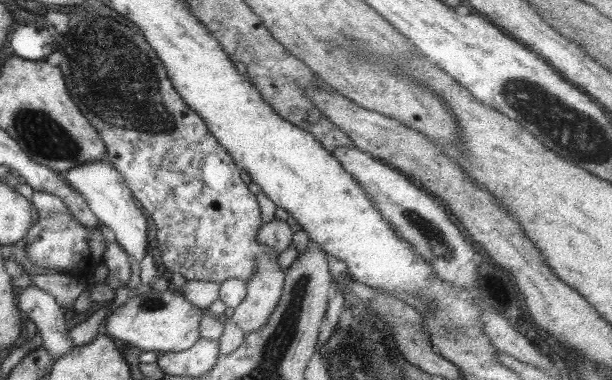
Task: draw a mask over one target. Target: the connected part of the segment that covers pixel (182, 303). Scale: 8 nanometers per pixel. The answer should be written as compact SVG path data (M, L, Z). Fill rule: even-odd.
M172 288L158 292L132 291L124 304L116 308L105 320L104 330L112 339L123 340L146 352L180 352L190 348L198 336L198 323L207 310L198 309Z

